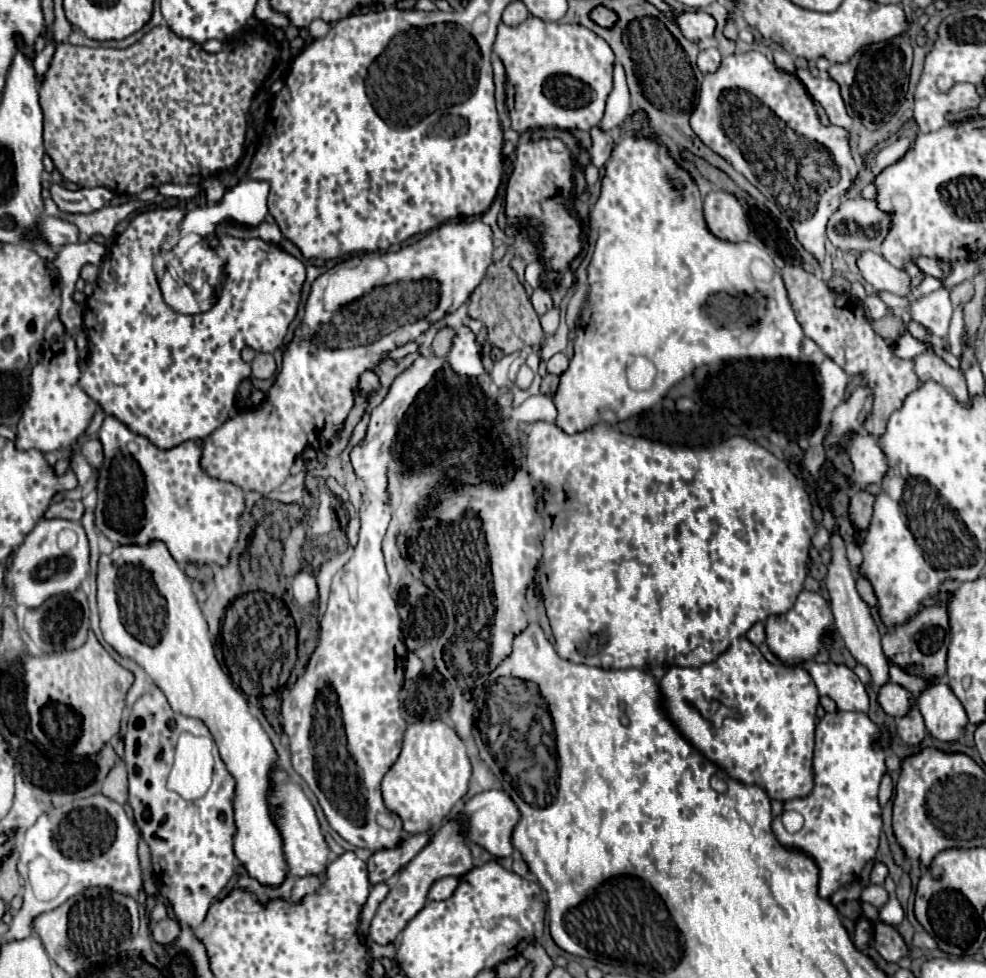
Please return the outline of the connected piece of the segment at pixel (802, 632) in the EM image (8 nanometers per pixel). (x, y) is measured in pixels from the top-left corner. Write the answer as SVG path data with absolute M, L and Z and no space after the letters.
M801 591L793 609L783 615L771 615L765 623L767 645L769 649L787 665L797 665L803 659L813 659L815 653L831 649L831 639L823 637L827 631L833 631L833 613L829 611L827 601L813 591Z

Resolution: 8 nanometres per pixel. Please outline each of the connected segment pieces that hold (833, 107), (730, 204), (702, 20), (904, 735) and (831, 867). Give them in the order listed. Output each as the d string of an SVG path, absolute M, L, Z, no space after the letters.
M797 69L795 75L807 87L809 95L823 105L823 109L825 109L825 113L827 113L827 117L833 125L843 127L843 129L851 127L851 117L845 111L839 87L833 79L829 79L829 77L811 77L807 69Z
M719 189L711 191L703 201L703 217L707 229L715 237L731 243L747 241L749 227L747 227L745 211L731 193Z
M681 13L675 23L681 27L681 31L685 31L687 39L693 39L697 43L701 41L709 41L713 37L713 29L715 29L715 19L707 13Z
M911 707L903 717L897 719L897 735L907 745L919 745L925 737L923 717L917 707Z
M835 711L827 713L815 727L815 747L813 753L813 775L815 775L815 787L813 791L803 799L789 799L783 803L783 809L793 809L803 815L805 823L801 831L787 833L779 817L773 819L771 827L777 839L785 847L801 849L807 855L815 859L819 865L819 895L831 897L839 887L855 881L865 867L869 859L875 857L882 833L881 807L877 801L879 781L883 777L885 769L885 751L875 745L875 737L879 735L879 727L861 713L847 713L847 711Z

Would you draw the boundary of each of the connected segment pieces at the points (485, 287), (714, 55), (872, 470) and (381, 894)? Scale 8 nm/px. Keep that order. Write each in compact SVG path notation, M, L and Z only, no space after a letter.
M497 261L487 269L481 285L471 295L469 313L471 317L485 323L489 343L493 347L499 347L505 355L521 351L523 347L541 347L545 341L543 329L539 325L539 315L529 303L529 297L525 295L513 269L509 267L509 261Z
M709 47L709 49L701 49L701 51L699 51L697 65L701 67L703 73L713 73L713 71L717 71L719 63L721 63L721 55L719 55L717 47Z
M869 433L855 435L849 447L849 459L855 469L855 483L859 487L881 483L881 475L885 475L885 455L881 447L877 447L877 437Z
M377 883L377 885L371 887L369 899L367 899L367 903L365 903L365 907L363 907L363 913L361 913L361 927L359 927L359 929L361 929L363 935L367 935L369 919L373 919L379 903L387 897L387 893L389 893L389 885L387 885L387 883Z

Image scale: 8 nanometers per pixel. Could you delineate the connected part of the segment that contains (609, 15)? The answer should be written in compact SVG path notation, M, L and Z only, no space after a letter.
M595 7L593 11L591 11L591 19L597 23L597 25L601 25L601 27L613 27L613 23L615 23L615 15L613 15L613 11L609 11L609 9L605 9L605 7Z

